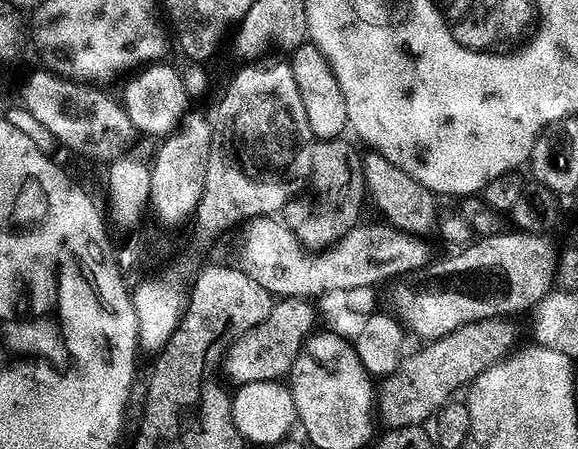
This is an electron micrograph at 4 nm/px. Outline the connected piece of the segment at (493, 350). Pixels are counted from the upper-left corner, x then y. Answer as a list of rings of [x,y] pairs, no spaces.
[[[489,318],[486,322],[471,322],[444,338],[427,343],[425,350],[416,350],[412,355],[401,357],[374,394],[374,410],[389,430],[418,426],[428,421],[436,411],[453,397],[455,390],[463,391],[483,370],[495,362],[507,358],[517,345],[516,330],[511,321]]]

